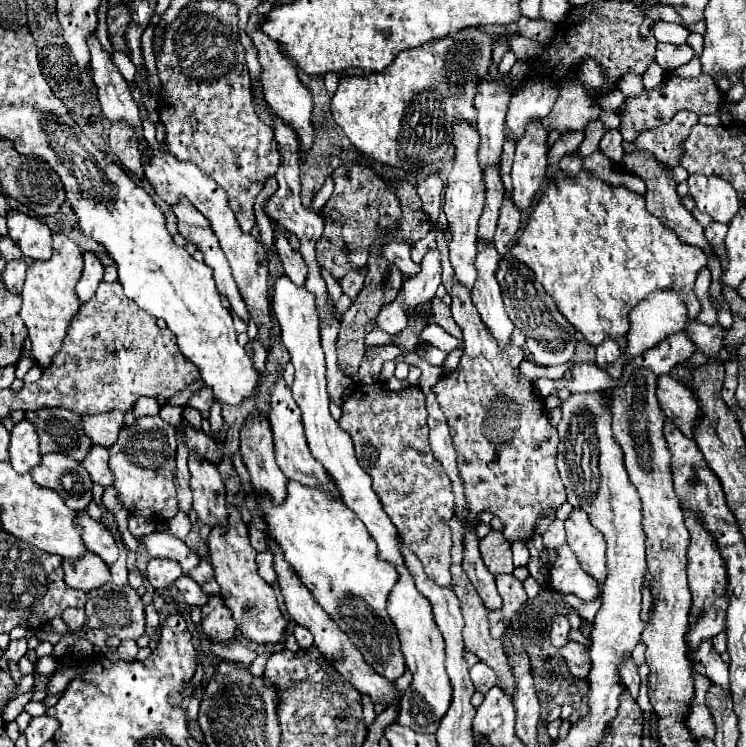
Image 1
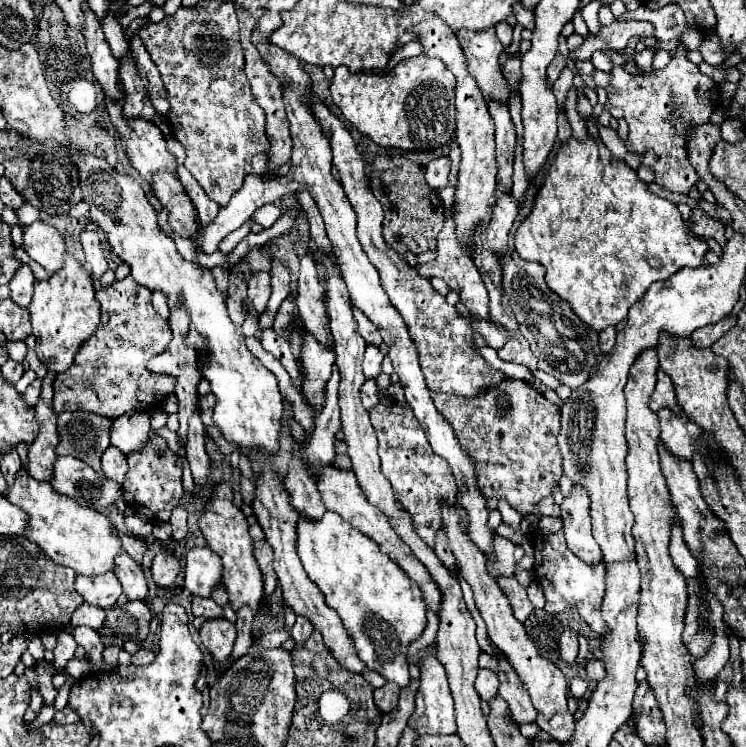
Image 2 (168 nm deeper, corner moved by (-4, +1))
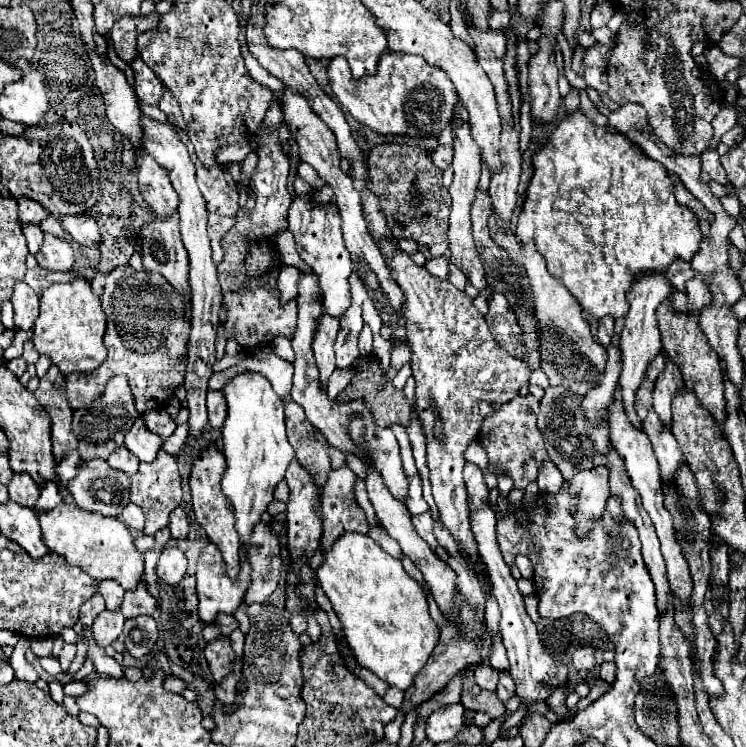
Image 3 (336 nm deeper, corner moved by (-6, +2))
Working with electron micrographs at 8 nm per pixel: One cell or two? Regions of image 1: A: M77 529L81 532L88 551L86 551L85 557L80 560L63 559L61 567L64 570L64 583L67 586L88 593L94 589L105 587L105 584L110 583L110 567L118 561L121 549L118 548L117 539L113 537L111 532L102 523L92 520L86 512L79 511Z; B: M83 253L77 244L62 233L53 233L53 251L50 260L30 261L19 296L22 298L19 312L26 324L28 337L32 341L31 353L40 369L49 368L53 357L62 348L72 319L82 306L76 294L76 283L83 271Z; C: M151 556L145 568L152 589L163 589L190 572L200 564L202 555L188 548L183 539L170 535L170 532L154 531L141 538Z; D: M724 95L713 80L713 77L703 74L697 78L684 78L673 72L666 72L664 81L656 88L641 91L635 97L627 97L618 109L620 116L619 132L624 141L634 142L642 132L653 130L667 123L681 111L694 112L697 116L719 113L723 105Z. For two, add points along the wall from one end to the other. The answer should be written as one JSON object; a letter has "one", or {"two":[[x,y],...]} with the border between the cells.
{"A":{"two":[[88,551],[97,555],[109,567]]},"B":"one","C":{"two":[[151,558],[172,559],[177,563],[183,574]]},"D":"one"}

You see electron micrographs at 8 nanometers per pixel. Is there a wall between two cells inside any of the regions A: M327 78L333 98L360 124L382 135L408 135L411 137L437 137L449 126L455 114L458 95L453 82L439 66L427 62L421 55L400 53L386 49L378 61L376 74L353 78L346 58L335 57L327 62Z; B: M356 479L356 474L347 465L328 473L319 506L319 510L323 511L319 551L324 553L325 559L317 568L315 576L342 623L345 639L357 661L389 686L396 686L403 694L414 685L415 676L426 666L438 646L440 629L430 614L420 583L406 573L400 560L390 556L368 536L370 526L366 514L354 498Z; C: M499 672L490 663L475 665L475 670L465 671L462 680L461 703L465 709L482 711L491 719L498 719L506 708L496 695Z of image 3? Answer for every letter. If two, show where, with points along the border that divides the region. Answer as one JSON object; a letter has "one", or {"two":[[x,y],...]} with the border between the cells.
{"A":"one","B":{"two":[[367,535],[349,532],[342,535],[324,553]]},"C":{"two":[[473,671],[474,681],[481,688],[495,691]]}}

